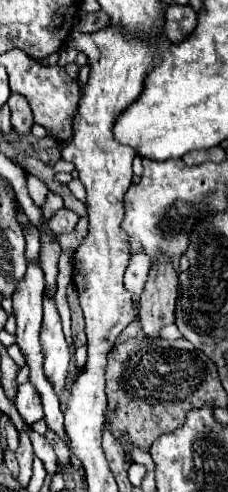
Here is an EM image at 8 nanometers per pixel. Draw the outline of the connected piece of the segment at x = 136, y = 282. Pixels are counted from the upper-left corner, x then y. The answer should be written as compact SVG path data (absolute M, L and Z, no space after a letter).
M142 251L138 255L132 255L130 265L126 269L126 275L124 275L124 285L128 287L128 291L132 291L138 297L138 301L140 301L140 293L142 293L144 283L146 283L148 269L150 269L148 255L142 255Z

